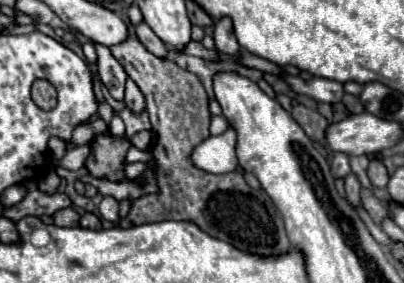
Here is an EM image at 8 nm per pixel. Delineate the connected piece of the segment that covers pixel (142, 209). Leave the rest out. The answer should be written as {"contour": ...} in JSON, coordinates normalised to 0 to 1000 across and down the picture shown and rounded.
{"contour":[[[307,67],[322,102],[322,145],[282,159],[272,180],[312,244],[317,272],[337,286],[361,343],[361,392],[386,477],[376,512],[381,611],[391,640],[391,682],[351,689],[327,710],[322,753],[297,781],[297,802],[386,788],[386,781],[475,781],[520,837],[540,837],[584,880],[639,908],[693,908],[723,880],[703,788],[678,717],[653,675],[614,661],[589,604],[530,618],[490,597],[475,576],[475,534],[490,505],[520,484],[520,392],[515,336],[495,279],[441,237],[431,216],[401,216],[381,201],[332,124],[332,95]]]}

